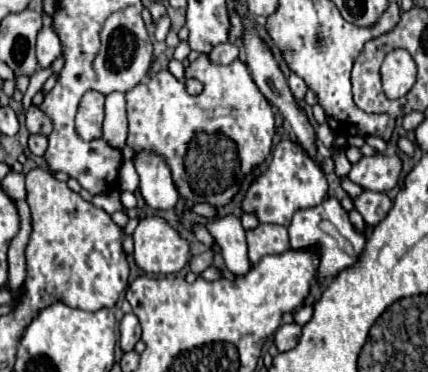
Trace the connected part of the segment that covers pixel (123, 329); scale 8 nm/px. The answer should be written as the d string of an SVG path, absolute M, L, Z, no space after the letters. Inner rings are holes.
M127 313L119 323L119 343L123 351L133 351L135 343L141 339L141 325L133 313Z

